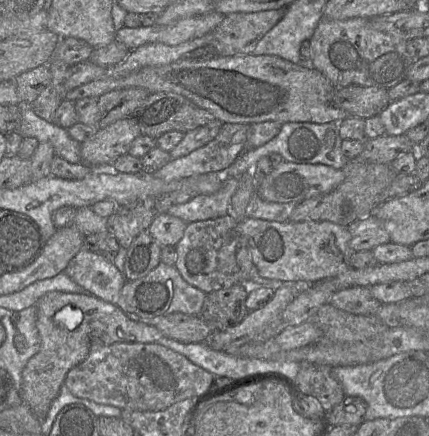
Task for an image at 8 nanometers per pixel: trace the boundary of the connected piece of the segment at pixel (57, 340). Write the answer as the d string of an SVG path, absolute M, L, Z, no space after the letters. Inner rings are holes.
M48 292L37 302L36 309L40 348L23 369L20 396L40 420L46 417L69 370L89 355L92 341L100 340L105 345L157 343L164 337L151 322L134 321L116 304L90 293Z

